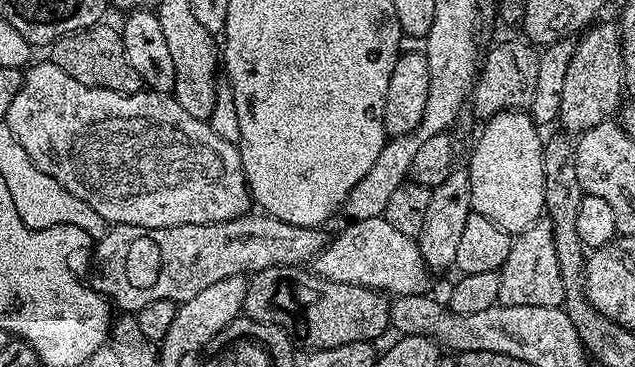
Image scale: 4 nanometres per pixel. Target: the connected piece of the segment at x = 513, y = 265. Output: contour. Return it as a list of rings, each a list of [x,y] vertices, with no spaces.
[[[549,222],[533,223],[511,242],[508,261],[500,272],[502,281],[498,303],[508,305],[544,305],[562,307],[566,302],[566,283],[560,277],[560,261],[556,255],[554,228]]]

